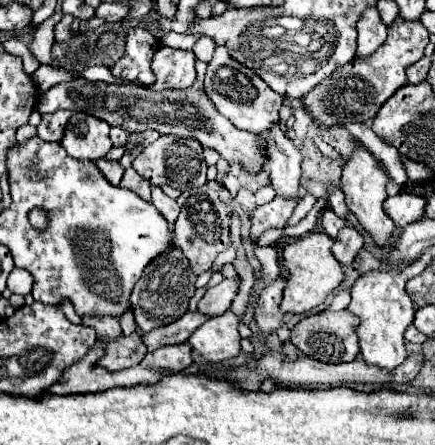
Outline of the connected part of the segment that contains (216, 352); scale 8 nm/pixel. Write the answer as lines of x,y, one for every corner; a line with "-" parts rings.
228,310
222,316
208,318
192,336
190,346
202,354
206,362
218,364
240,354
240,334
238,334
238,320

